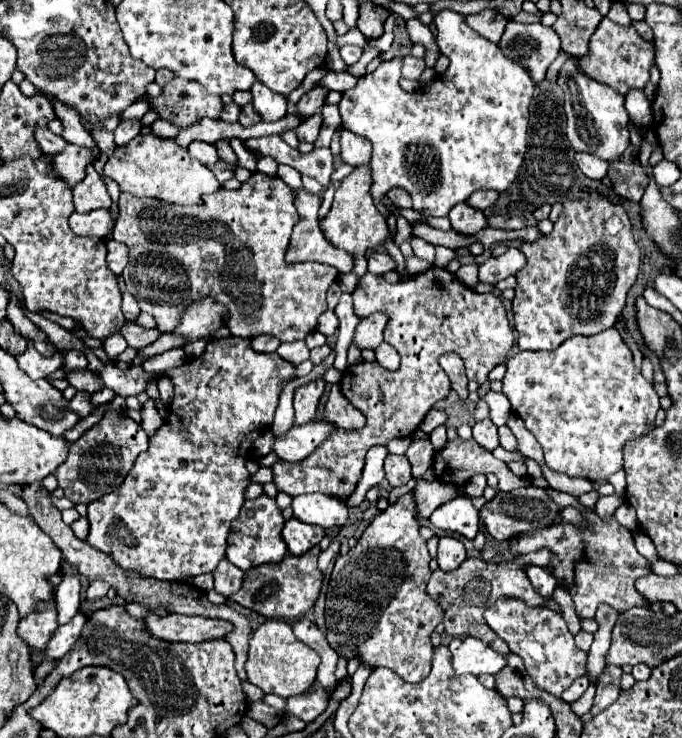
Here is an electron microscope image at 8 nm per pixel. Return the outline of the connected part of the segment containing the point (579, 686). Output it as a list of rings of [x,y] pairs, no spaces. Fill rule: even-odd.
[[[580,676],[580,678],[576,678],[574,682],[572,682],[572,686],[568,688],[568,690],[564,690],[564,694],[562,694],[562,700],[564,702],[574,702],[574,700],[578,700],[582,694],[584,694],[584,690],[590,686],[590,682],[588,682],[588,676]]]

